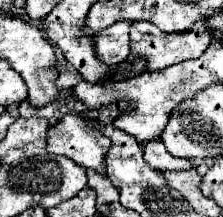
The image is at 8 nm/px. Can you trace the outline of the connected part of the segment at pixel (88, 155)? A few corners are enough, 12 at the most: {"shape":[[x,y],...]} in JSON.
{"shape":[[78,114],[48,128],[50,154],[104,174],[110,140]]}

